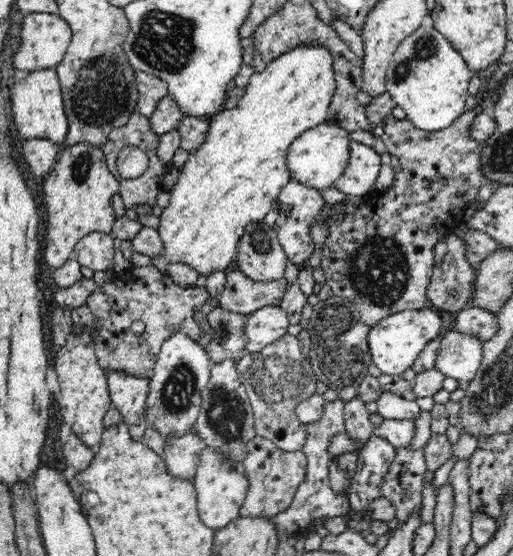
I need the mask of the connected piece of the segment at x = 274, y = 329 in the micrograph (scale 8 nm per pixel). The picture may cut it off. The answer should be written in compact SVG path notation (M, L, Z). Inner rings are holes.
M265 306L249 314L245 324L246 350L255 353L288 334L289 317L281 306Z

